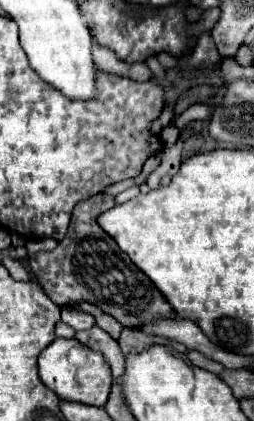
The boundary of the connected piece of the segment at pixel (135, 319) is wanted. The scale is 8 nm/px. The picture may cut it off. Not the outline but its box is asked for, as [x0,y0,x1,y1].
[30,194,172,326]

